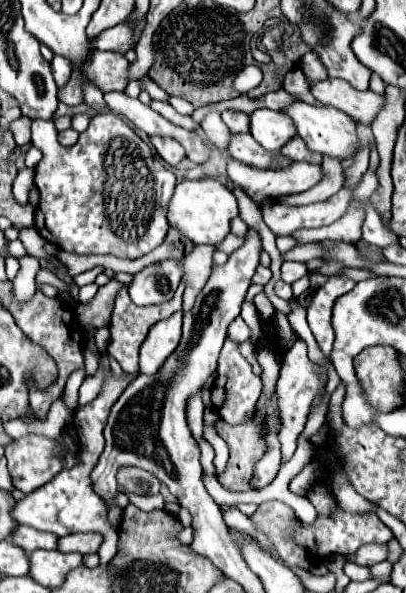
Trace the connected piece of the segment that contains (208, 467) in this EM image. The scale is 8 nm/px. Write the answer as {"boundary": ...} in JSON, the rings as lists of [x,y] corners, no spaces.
{"boundary":[[[206,440],[198,442],[198,446],[200,446],[200,450],[202,450],[200,462],[202,462],[204,472],[206,472],[208,476],[216,476],[216,468],[214,468],[214,450],[212,450],[212,446],[210,446]]]}

